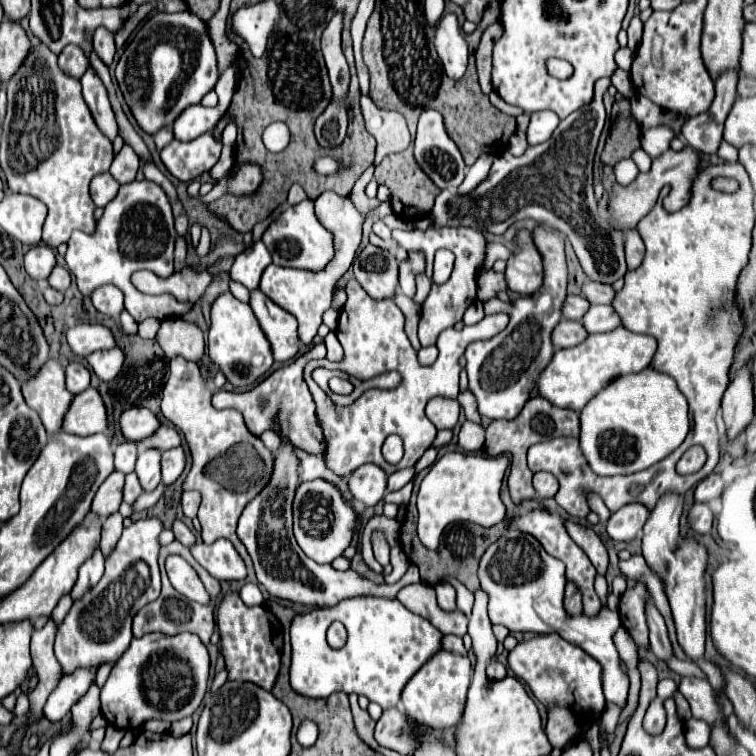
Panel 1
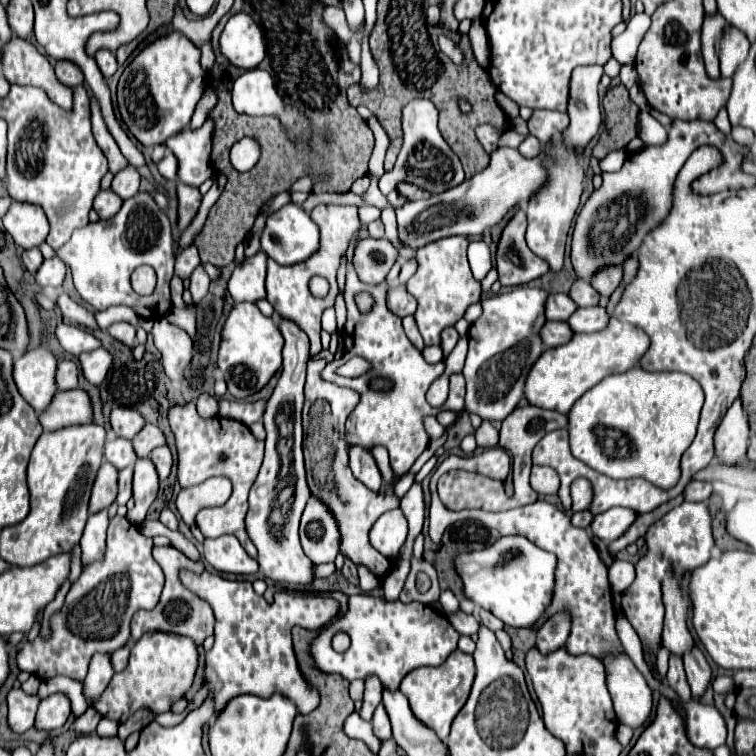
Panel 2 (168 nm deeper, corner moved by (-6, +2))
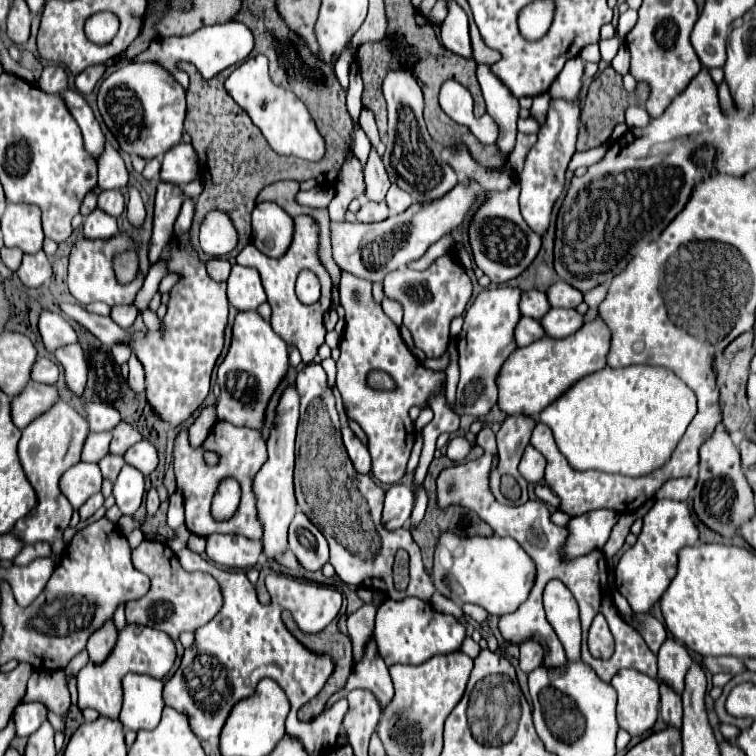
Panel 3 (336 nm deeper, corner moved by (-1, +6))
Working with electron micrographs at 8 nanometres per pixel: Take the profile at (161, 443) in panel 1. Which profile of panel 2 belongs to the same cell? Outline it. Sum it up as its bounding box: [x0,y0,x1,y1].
[132,423,166,457]

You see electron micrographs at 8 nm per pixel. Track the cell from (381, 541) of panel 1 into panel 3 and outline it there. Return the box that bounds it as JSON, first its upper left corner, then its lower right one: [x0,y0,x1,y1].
[383,483,415,531]

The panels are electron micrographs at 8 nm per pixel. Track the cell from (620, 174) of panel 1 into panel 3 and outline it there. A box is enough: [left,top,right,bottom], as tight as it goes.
[569,145,609,171]

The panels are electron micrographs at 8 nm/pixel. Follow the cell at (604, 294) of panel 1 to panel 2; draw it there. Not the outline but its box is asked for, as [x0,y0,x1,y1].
[570,279,600,307]

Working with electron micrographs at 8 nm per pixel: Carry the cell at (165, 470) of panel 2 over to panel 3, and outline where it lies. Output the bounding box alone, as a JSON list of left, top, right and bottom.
[123,441,159,477]

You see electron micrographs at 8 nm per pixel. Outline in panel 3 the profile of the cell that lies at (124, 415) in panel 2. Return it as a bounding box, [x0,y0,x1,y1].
[85,403,119,433]

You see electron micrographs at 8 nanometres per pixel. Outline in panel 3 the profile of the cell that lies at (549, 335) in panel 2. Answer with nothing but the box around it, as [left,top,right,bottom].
[515,317,541,347]

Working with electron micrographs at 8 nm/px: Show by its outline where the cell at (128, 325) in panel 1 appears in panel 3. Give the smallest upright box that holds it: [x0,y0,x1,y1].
[129,357,145,393]

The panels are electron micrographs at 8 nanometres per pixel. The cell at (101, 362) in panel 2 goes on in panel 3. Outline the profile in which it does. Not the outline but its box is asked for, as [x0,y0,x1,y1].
[53,343,87,397]

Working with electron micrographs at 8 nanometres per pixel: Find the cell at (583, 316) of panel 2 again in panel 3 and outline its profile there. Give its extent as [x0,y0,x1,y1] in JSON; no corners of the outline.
[539,309,583,339]

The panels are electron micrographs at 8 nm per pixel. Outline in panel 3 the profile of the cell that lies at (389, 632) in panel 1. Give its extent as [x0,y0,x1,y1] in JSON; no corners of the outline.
[375,597,465,665]

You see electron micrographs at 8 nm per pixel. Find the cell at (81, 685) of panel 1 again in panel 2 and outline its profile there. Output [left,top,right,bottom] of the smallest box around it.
[36,693,70,731]

